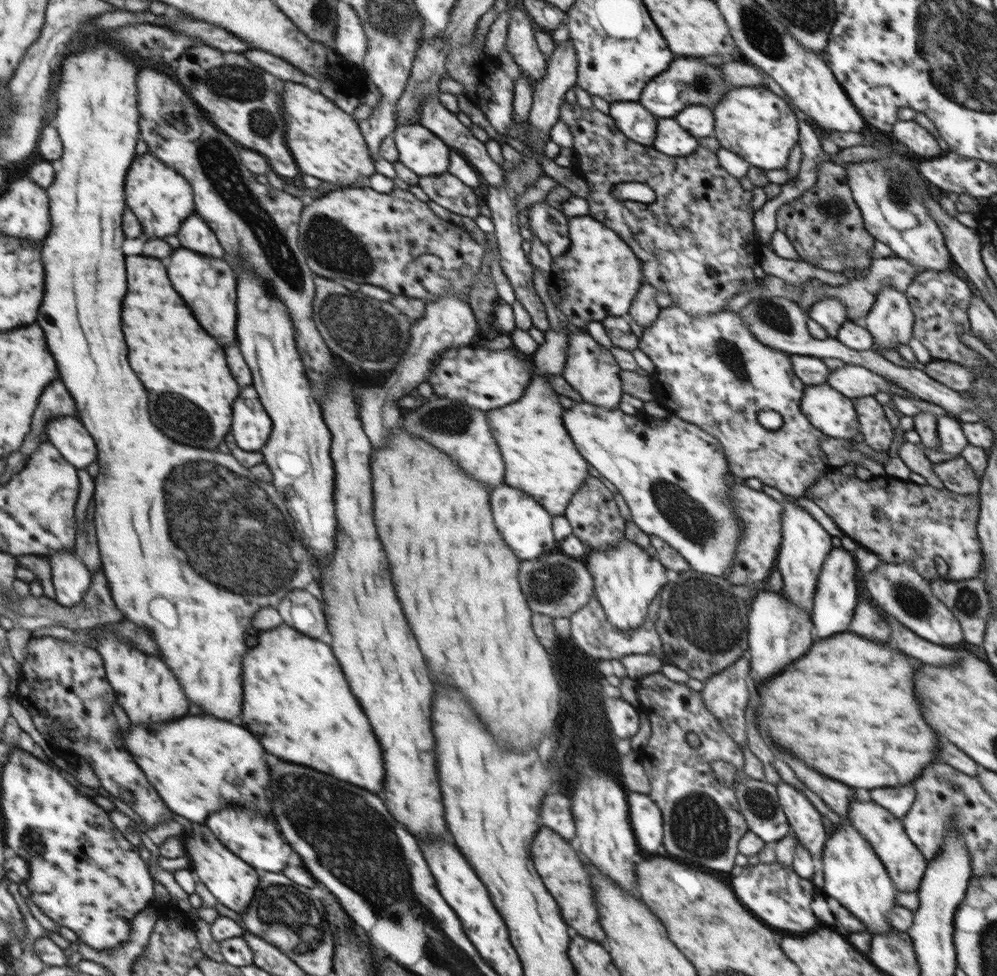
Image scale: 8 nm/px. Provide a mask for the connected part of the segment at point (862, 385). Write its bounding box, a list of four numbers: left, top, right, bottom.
[827,364,912,399]

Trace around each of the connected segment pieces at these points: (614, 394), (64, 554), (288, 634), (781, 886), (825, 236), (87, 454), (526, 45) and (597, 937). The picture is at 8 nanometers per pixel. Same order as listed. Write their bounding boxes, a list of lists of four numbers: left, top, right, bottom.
[[561,329,624,410],[48,550,94,607],[242,624,384,798],[730,861,819,932],[776,162,877,272],[46,417,98,469],[506,2,548,84],[530,828,606,942]]

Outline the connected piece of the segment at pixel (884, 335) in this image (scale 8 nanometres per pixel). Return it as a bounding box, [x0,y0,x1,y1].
[863,286,914,348]

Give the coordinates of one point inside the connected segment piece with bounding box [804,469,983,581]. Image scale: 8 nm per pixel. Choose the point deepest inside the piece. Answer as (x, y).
(896, 519)

